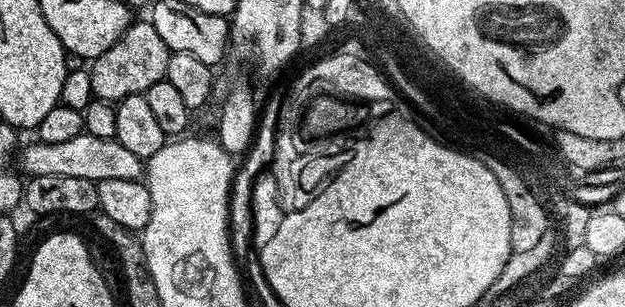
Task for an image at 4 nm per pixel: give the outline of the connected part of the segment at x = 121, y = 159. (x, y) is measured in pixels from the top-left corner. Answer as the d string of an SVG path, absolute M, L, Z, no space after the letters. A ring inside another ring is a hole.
M85 130L76 138L68 138L68 142L44 144L33 142L26 149L23 147L22 168L27 177L40 174L65 174L71 178L88 178L95 182L104 178L126 178L128 180L142 180L144 176L144 162L136 154L120 146L118 140L96 138Z

